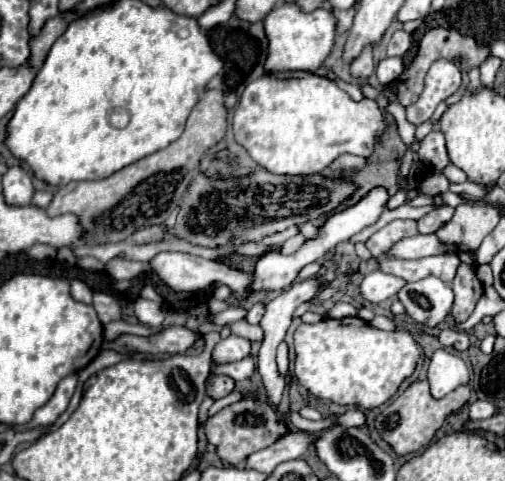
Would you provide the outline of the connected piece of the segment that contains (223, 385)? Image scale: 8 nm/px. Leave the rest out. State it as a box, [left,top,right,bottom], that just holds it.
[207,375,233,399]

